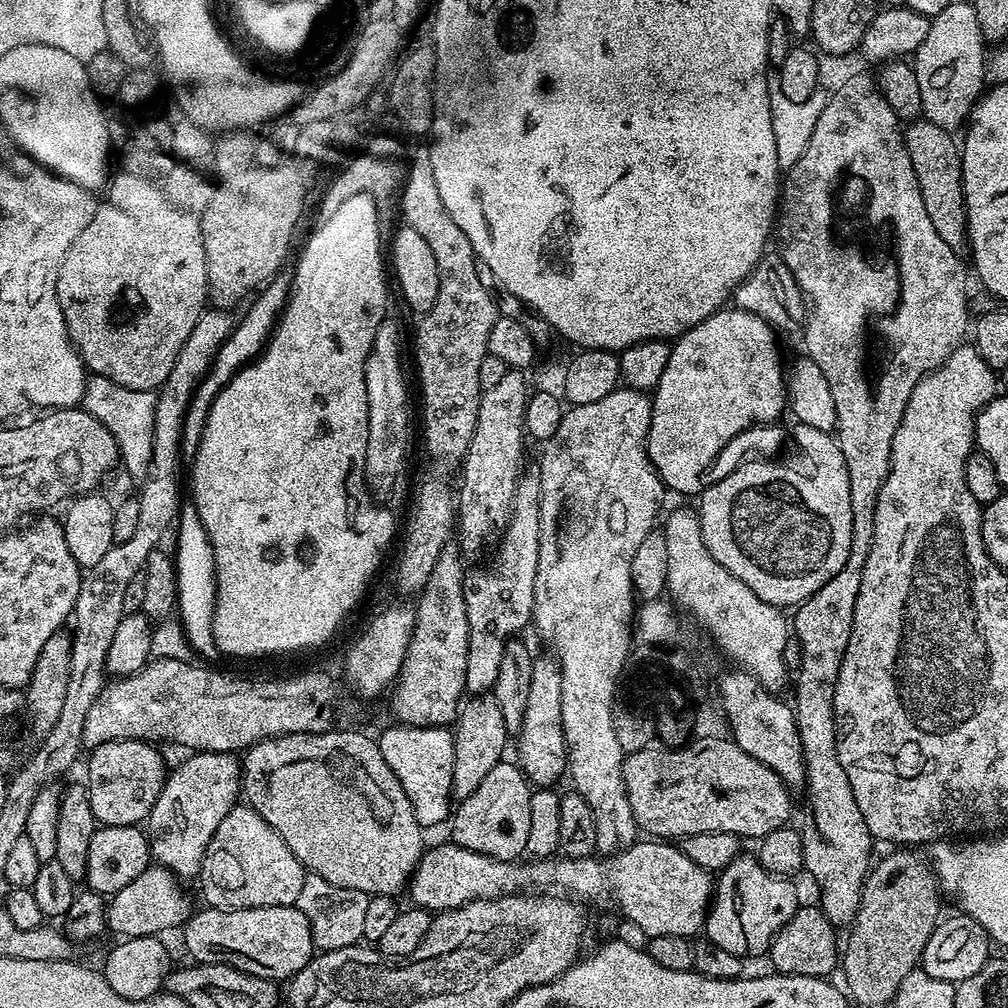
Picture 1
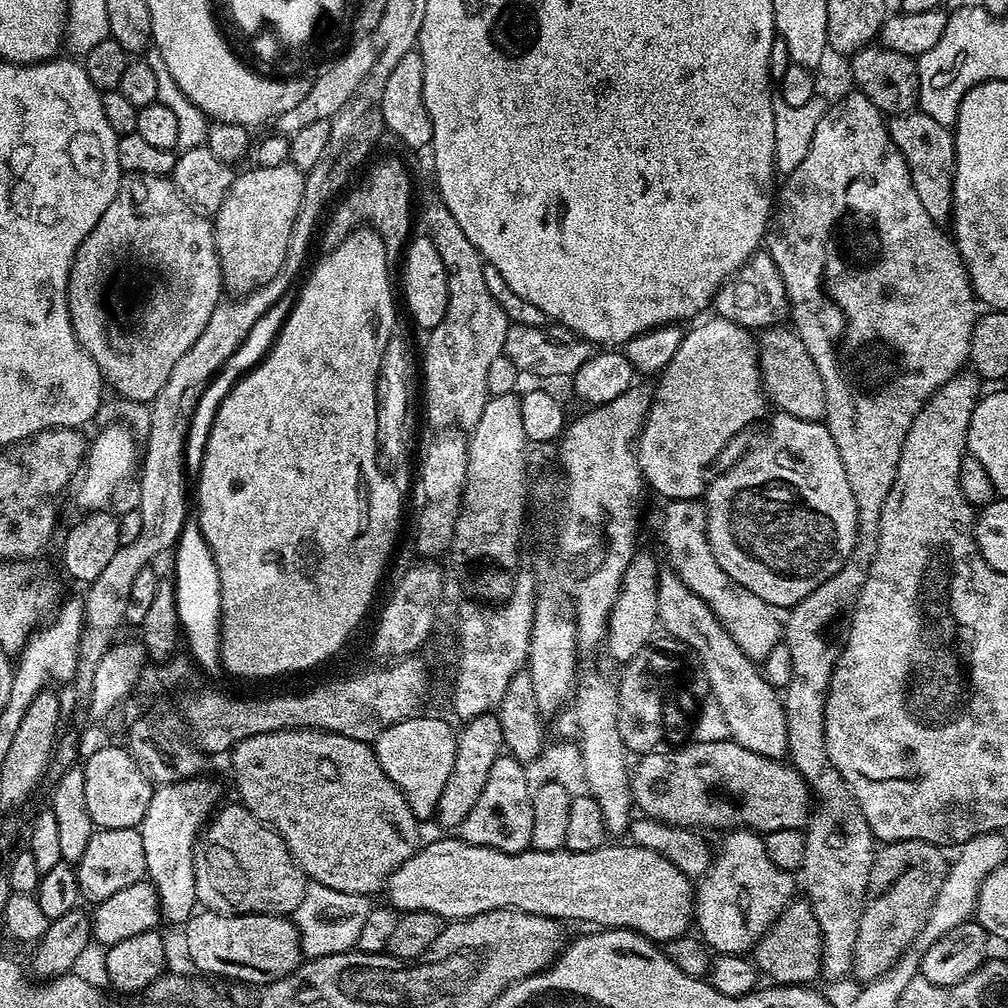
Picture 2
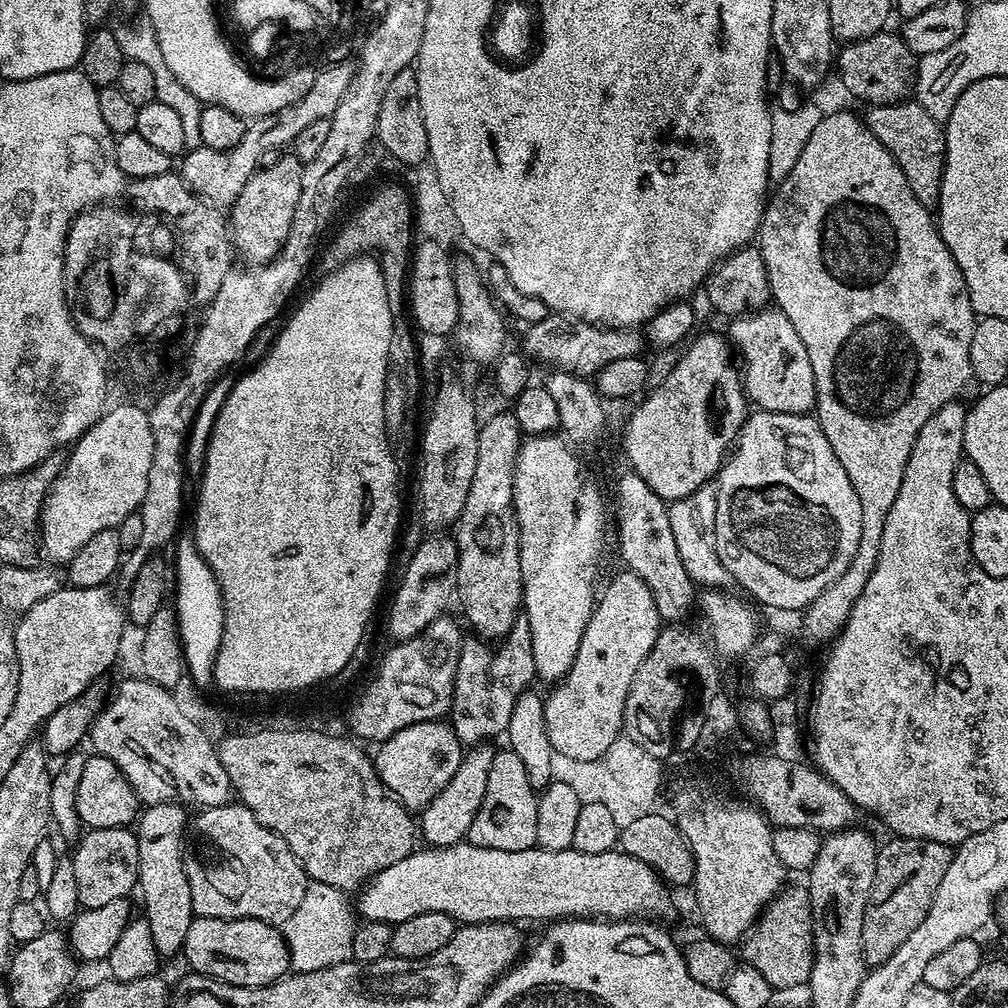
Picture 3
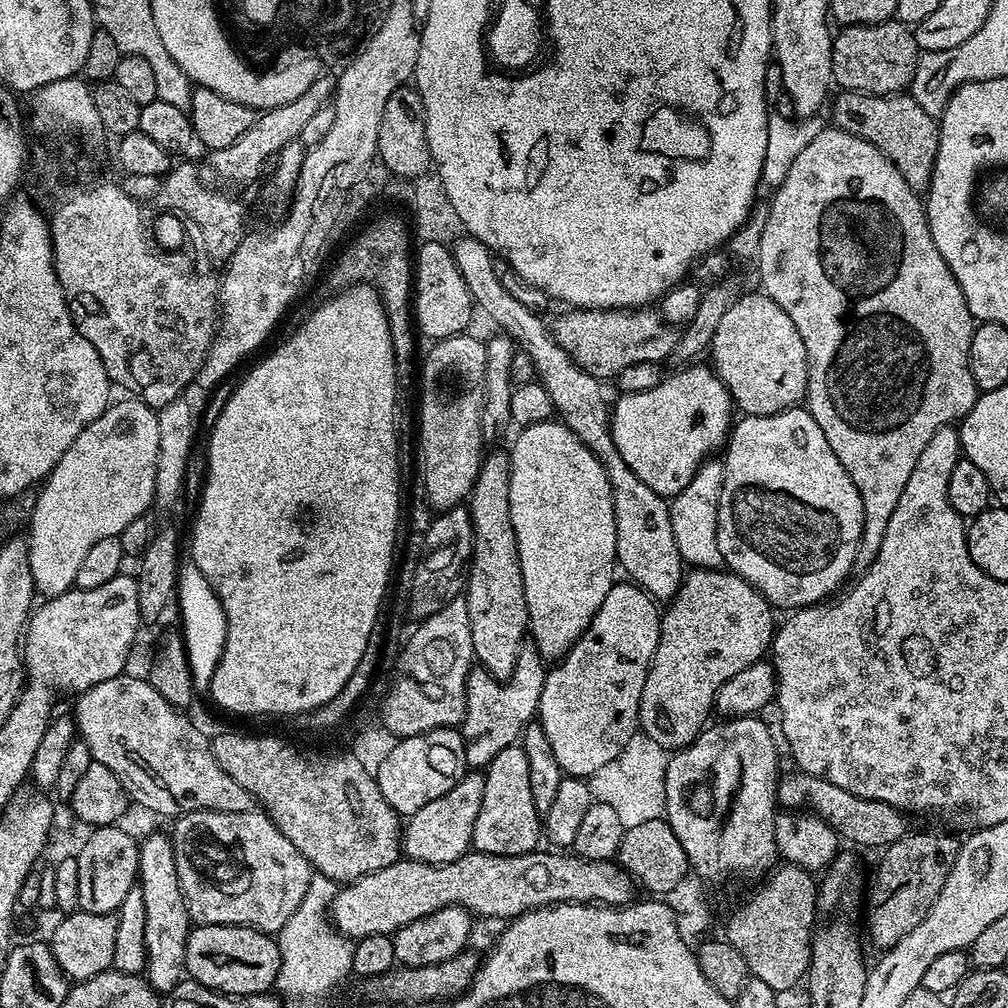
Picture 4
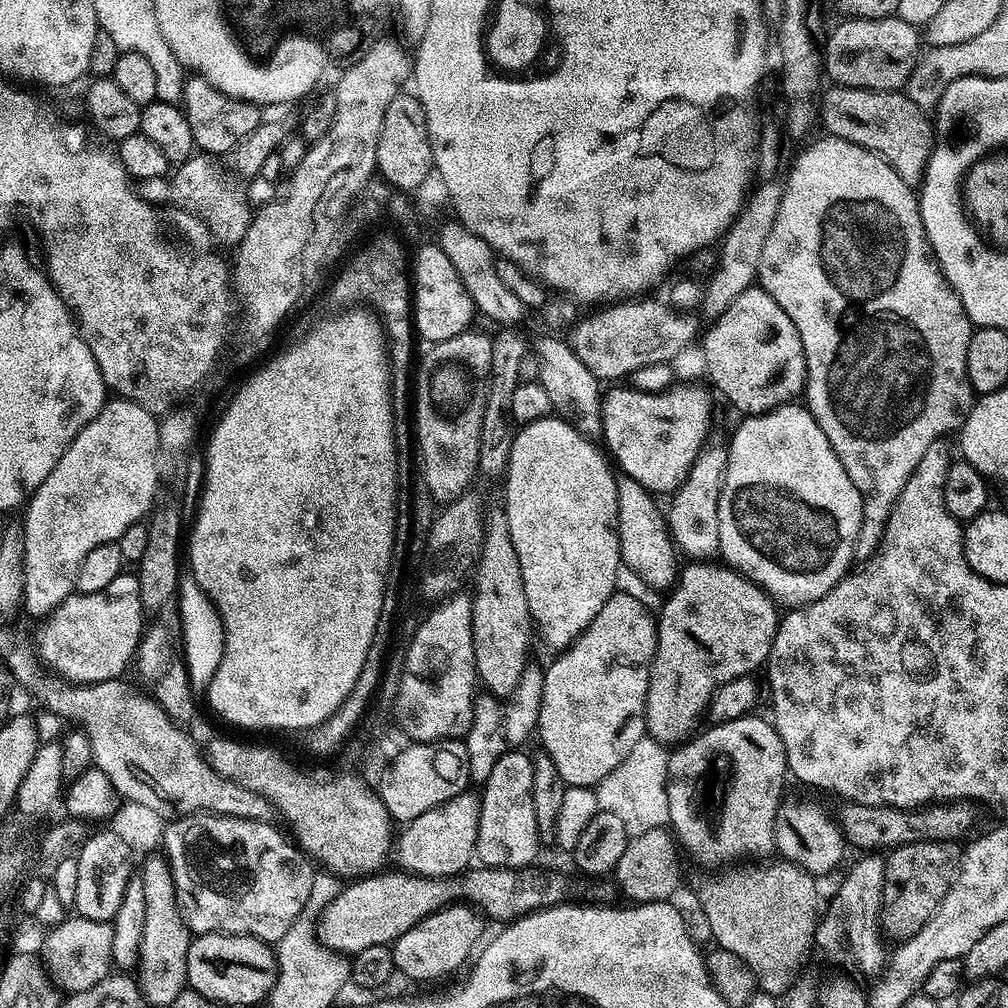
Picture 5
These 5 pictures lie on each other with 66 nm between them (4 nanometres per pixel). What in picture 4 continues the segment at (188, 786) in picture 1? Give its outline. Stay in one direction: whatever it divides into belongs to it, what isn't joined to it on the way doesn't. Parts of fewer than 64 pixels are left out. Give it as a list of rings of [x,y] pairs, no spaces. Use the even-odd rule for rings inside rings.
[[[163,830],[152,832],[139,841],[140,874],[138,887],[142,890],[142,902],[146,902],[146,979],[158,994],[167,994],[185,979],[186,942],[190,921],[186,902],[178,882],[178,866],[174,862],[172,841]]]

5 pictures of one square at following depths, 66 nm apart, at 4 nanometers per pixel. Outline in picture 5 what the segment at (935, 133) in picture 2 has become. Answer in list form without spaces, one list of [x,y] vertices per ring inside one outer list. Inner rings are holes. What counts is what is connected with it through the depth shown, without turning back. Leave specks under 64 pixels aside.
[[[839,86],[829,89],[818,100],[818,120],[822,126],[824,123],[823,131],[878,154],[896,171],[902,182],[919,185],[924,179],[934,139],[934,124],[929,113],[900,90],[883,92]]]

